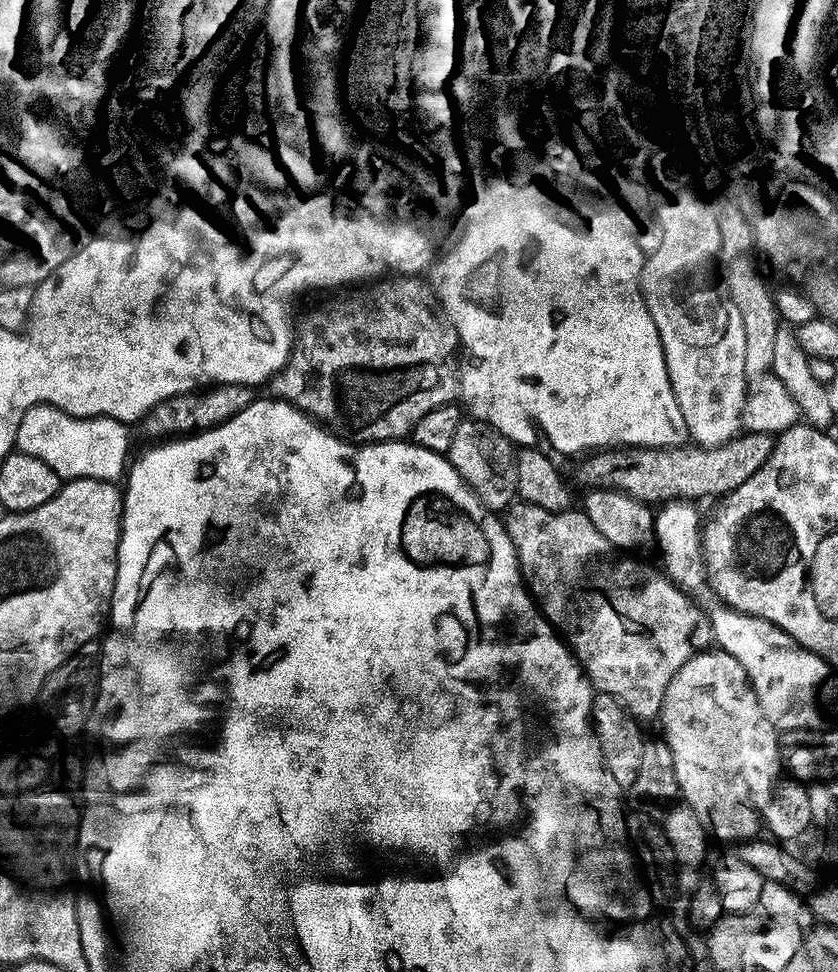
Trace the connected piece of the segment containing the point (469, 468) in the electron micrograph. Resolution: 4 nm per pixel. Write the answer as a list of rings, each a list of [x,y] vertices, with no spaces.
[[[466,418],[458,426],[447,458],[454,466],[454,470],[458,470],[466,486],[474,490],[482,506],[486,506],[491,512],[504,514],[518,500],[516,495],[518,490],[517,455],[517,449],[501,432],[494,430],[481,420]]]

